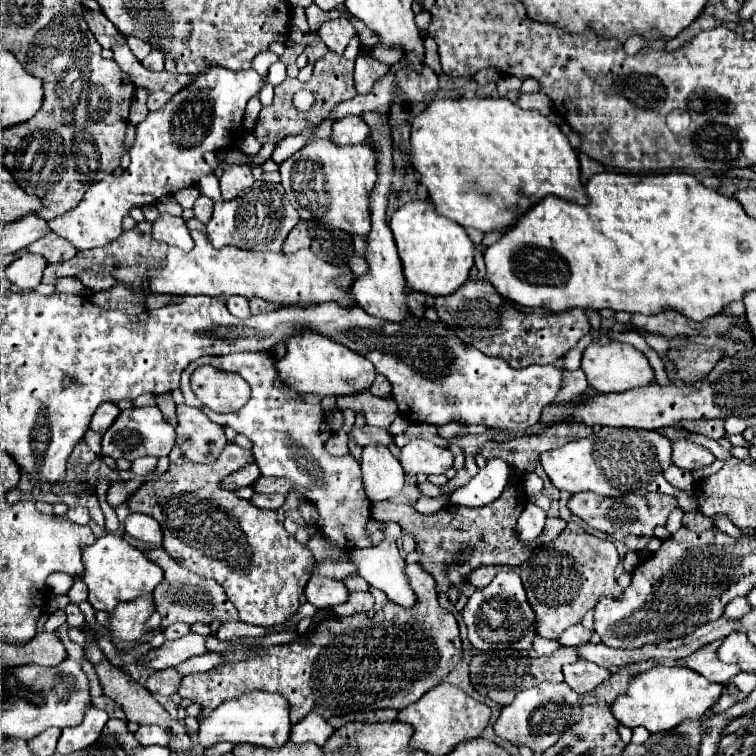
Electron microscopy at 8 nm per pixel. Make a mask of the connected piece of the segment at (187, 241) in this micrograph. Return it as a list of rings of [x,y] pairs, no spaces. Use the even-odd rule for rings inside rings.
[[[160,215],[152,227],[152,235],[156,241],[164,241],[168,245],[180,247],[182,251],[190,251],[194,247],[194,241],[192,241],[190,231],[182,217]]]

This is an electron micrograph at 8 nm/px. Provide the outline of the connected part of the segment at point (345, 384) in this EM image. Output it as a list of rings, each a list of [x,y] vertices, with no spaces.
[[[300,331],[286,343],[288,353],[284,359],[276,361],[278,379],[296,393],[316,393],[316,395],[352,395],[370,389],[376,377],[376,369],[362,355],[348,351],[348,347],[340,347],[340,343],[332,343],[332,339],[324,339],[324,335],[316,335],[312,331]]]

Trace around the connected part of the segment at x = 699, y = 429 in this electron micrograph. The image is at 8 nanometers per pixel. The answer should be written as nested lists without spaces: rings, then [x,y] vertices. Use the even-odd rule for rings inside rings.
[[[700,419],[700,421],[680,421],[680,425],[692,433],[706,435],[710,439],[724,437],[724,421],[722,419]]]

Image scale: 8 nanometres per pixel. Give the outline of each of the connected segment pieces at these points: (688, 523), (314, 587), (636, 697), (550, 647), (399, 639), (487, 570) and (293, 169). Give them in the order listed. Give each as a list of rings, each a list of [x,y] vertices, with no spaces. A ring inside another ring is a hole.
[[[694,510],[684,514],[682,524],[692,531],[702,532],[713,527],[713,520]]]
[[[312,575],[306,585],[306,599],[318,609],[332,609],[340,603],[348,601],[348,589],[344,583],[334,583],[332,579],[324,579],[320,575]]]
[[[654,667],[640,673],[630,683],[628,691],[620,695],[612,705],[612,713],[622,725],[630,729],[646,727],[650,733],[664,733],[678,727],[684,721],[694,721],[700,719],[702,715],[708,715],[710,709],[718,703],[722,693],[724,693],[722,683],[712,683],[692,669]]]
[[[534,637],[534,643],[532,643],[532,649],[538,653],[538,655],[550,655],[558,649],[560,645],[556,641],[550,641],[550,639],[542,639],[542,637]]]
[[[418,563],[406,567],[406,575],[418,595],[416,607],[404,611],[396,607],[392,601],[376,613],[372,619],[366,615],[350,615],[350,617],[328,617],[322,619],[316,629],[312,629],[306,637],[290,645],[272,645],[264,649],[264,655],[254,659],[228,663],[224,667],[216,667],[206,673],[194,673],[182,679],[180,683],[180,697],[192,699],[202,707],[202,713],[208,715],[216,709],[222,701],[230,697],[238,697],[240,693],[248,691],[266,691],[266,693],[280,693],[290,699],[290,721],[298,723],[308,713],[318,713],[324,719],[334,715],[346,715],[356,711],[372,711],[372,709],[404,709],[410,703],[418,701],[426,691],[436,687],[462,659],[462,641],[458,623],[452,613],[442,609],[436,599],[436,581],[430,573],[426,573]]]
[[[478,567],[478,569],[474,569],[474,571],[468,575],[466,581],[468,581],[470,585],[474,585],[476,589],[484,589],[484,587],[496,577],[496,573],[502,571],[502,569],[510,571],[508,567]]]
[[[330,139],[316,141],[280,165],[282,187],[290,203],[304,221],[322,221],[346,233],[368,237],[370,231],[370,193],[376,185],[376,155],[368,141],[356,147],[336,147]]]

